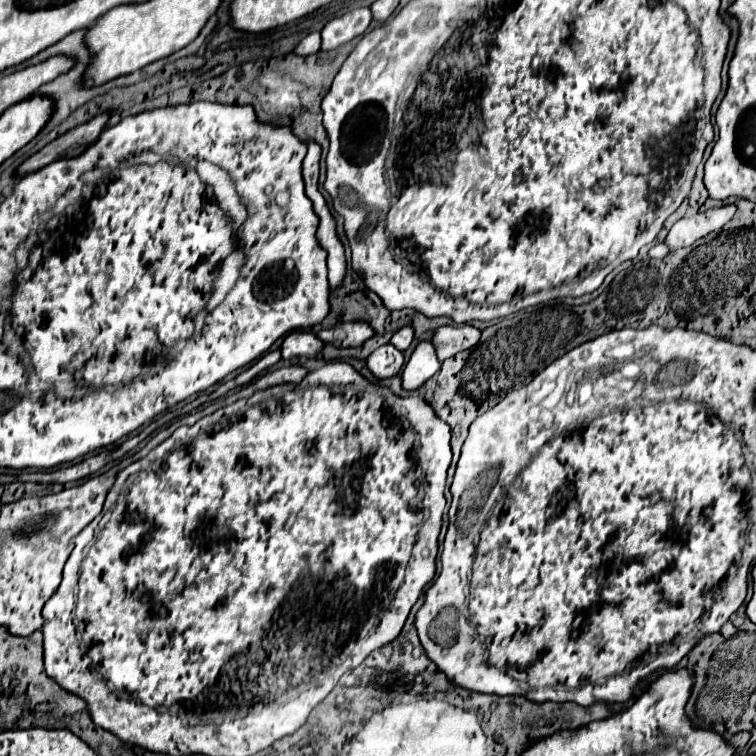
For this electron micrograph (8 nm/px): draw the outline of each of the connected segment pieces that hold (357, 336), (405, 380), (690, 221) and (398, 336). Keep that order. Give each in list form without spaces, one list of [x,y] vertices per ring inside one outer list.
[[[342,321],[316,333],[318,339],[324,339],[324,343],[332,343],[336,347],[360,347],[372,335],[374,329],[364,321]]]
[[[420,341],[410,361],[402,369],[402,387],[414,391],[426,379],[430,379],[438,369],[440,369],[440,361],[436,359],[436,351],[432,351],[432,343]]]
[[[722,205],[708,209],[704,213],[698,211],[694,215],[682,217],[672,225],[672,229],[676,231],[668,233],[666,243],[672,247],[672,251],[676,247],[686,247],[712,231],[720,231],[720,227],[724,227],[724,223],[728,223],[728,219],[732,219],[734,213],[736,213],[736,205]]]
[[[402,327],[402,329],[398,329],[398,331],[394,333],[394,337],[392,337],[390,343],[392,343],[398,351],[406,351],[406,349],[410,347],[412,339],[414,339],[414,331],[412,331],[412,327]]]

